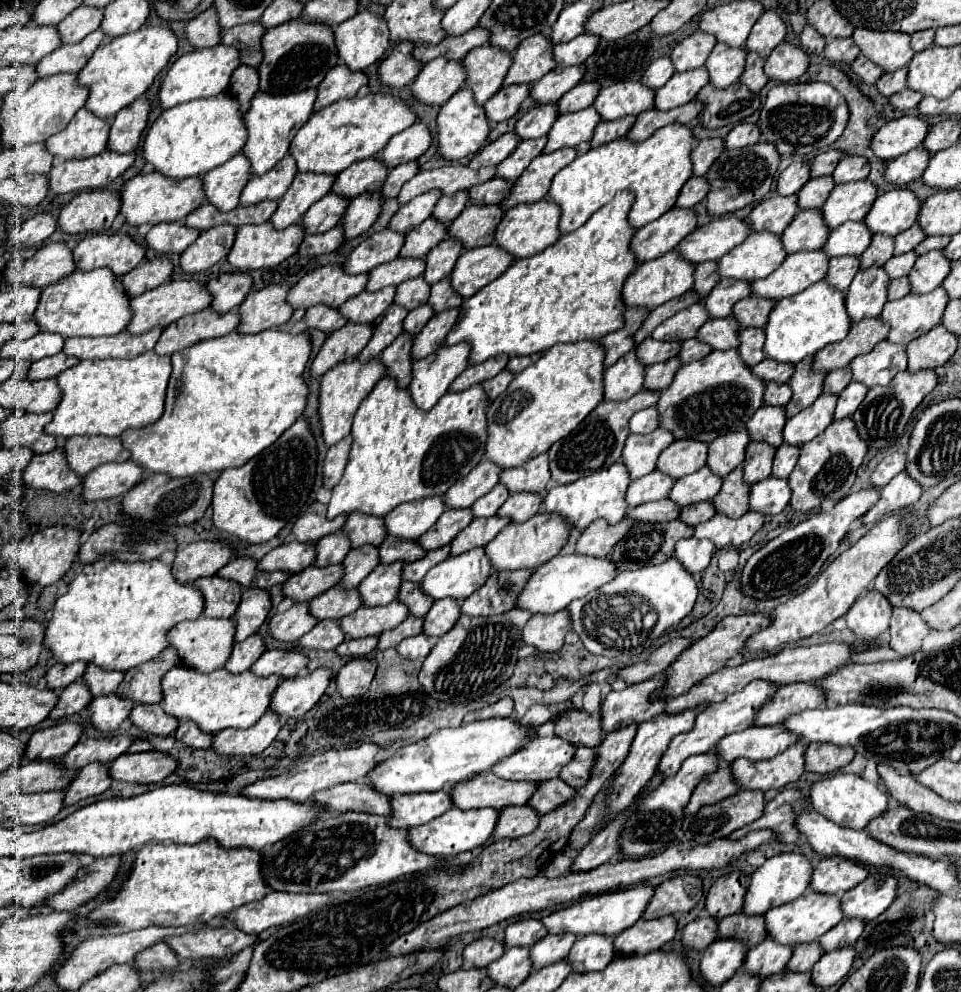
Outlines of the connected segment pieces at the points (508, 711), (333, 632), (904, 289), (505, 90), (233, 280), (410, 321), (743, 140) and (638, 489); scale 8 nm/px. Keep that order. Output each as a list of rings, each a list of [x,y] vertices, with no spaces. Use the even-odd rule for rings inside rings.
[[[504,697],[480,711],[474,711],[470,715],[464,717],[464,723],[470,723],[470,721],[478,721],[478,719],[490,719],[490,717],[510,717],[514,711],[514,701],[510,697]]]
[[[320,621],[310,633],[298,639],[298,649],[330,651],[344,641],[344,633],[338,627],[338,621]]]
[[[900,277],[900,279],[892,279],[890,285],[888,285],[888,301],[894,301],[894,299],[902,299],[904,295],[910,293],[910,285],[908,285],[908,279],[906,277]]]
[[[528,85],[500,87],[498,93],[494,93],[494,97],[490,97],[490,101],[486,101],[486,105],[484,105],[488,121],[500,123],[500,121],[506,121],[506,119],[514,117],[520,103],[526,97],[528,97]]]
[[[224,273],[212,281],[208,281],[206,289],[212,293],[210,309],[216,313],[228,313],[236,309],[246,293],[250,291],[252,277],[248,273]]]
[[[420,305],[420,307],[412,309],[412,311],[406,315],[406,319],[404,319],[404,333],[410,333],[410,335],[416,333],[416,335],[418,335],[432,315],[434,315],[434,313],[432,313],[430,305]]]
[[[740,123],[724,137],[724,145],[726,145],[726,149],[740,149],[746,145],[754,145],[758,139],[760,139],[758,125]]]
[[[652,471],[630,483],[630,489],[626,491],[626,503],[628,503],[628,507],[638,507],[648,501],[664,499],[664,497],[668,497],[672,483],[674,483],[672,477],[668,477],[660,471]],[[666,485],[668,485],[668,489],[666,489]]]

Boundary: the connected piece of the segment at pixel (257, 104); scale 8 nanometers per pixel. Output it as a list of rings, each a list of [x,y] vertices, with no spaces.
[[[308,89],[304,93],[290,93],[290,95],[256,93],[248,113],[244,113],[242,117],[248,131],[248,139],[242,147],[242,155],[246,155],[246,159],[250,161],[252,175],[264,175],[288,153],[288,145],[292,137],[298,133],[298,129],[308,121],[312,113],[312,105],[316,99],[314,91],[316,89]]]

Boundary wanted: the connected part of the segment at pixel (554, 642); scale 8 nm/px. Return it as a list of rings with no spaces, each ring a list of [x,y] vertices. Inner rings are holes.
[[[566,611],[530,617],[530,621],[522,627],[522,641],[538,651],[558,651],[564,645],[564,635],[568,631],[570,615]]]

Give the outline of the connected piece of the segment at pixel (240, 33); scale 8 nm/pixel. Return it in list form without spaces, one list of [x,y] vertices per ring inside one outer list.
[[[258,21],[244,23],[244,25],[236,25],[232,29],[222,31],[220,43],[236,45],[236,49],[240,49],[240,65],[258,67],[262,61],[262,53],[260,53],[262,35],[264,35],[264,27]]]

